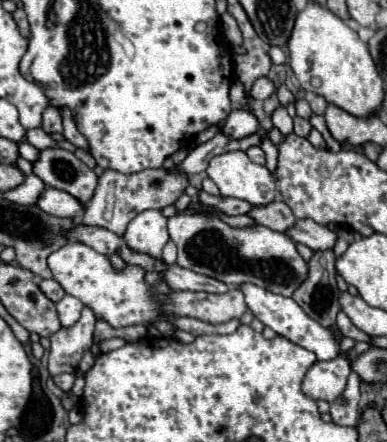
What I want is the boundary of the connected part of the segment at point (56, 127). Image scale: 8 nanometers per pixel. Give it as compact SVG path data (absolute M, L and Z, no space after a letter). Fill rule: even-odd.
M48 106L48 108L44 110L44 116L42 116L42 130L48 132L48 134L62 132L62 116L60 116L60 108Z

